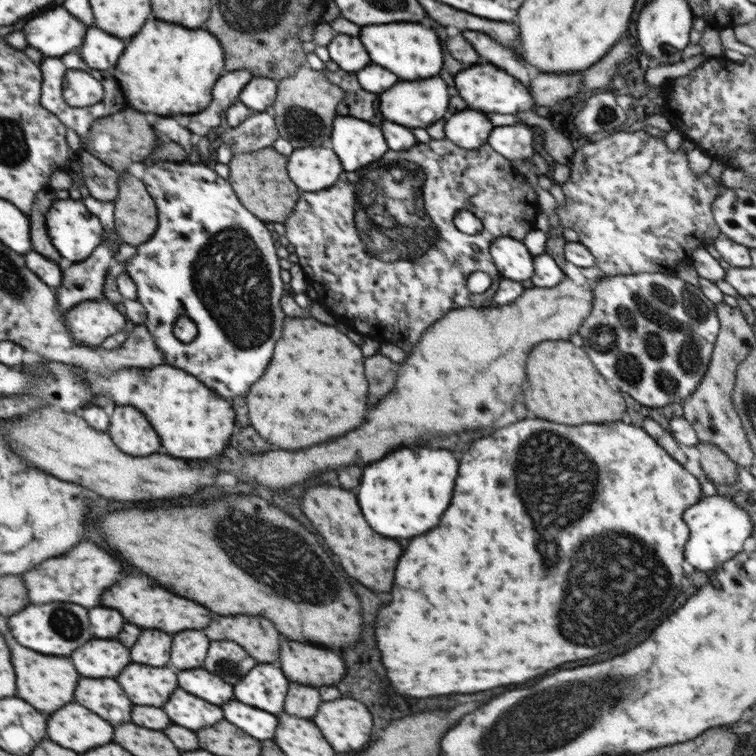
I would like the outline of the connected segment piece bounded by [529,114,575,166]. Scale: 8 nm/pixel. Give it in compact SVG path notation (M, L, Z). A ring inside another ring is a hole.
M537 114L530 116L529 122L531 127L542 129L544 137L544 148L556 163L571 164L573 152L571 141L562 132L555 130L549 120L539 117ZM538 124L538 126L536 126Z

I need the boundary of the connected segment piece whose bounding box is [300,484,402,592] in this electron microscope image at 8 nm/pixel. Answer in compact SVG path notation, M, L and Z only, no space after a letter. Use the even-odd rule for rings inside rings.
M320 484L314 488L308 488L300 498L302 510L310 514L310 520L314 522L318 534L326 540L326 544L332 548L332 552L340 558L342 568L348 576L356 578L364 586L376 592L388 592L392 588L394 580L394 568L398 558L402 556L402 546L396 540L384 538L376 534L364 520L356 496L342 488L332 488L328 484Z

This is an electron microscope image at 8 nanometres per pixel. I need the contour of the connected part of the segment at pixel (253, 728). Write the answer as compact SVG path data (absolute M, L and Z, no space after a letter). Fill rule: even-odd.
M230 700L222 706L224 718L232 722L234 726L242 728L246 734L250 734L256 740L268 740L274 738L276 730L276 716L268 714L264 710L256 710L252 706L244 706L242 702Z

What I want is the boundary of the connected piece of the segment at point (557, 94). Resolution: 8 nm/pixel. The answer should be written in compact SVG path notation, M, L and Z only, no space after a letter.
M583 72L570 74L540 74L530 80L530 96L534 106L554 106L556 102L567 99L582 87Z

